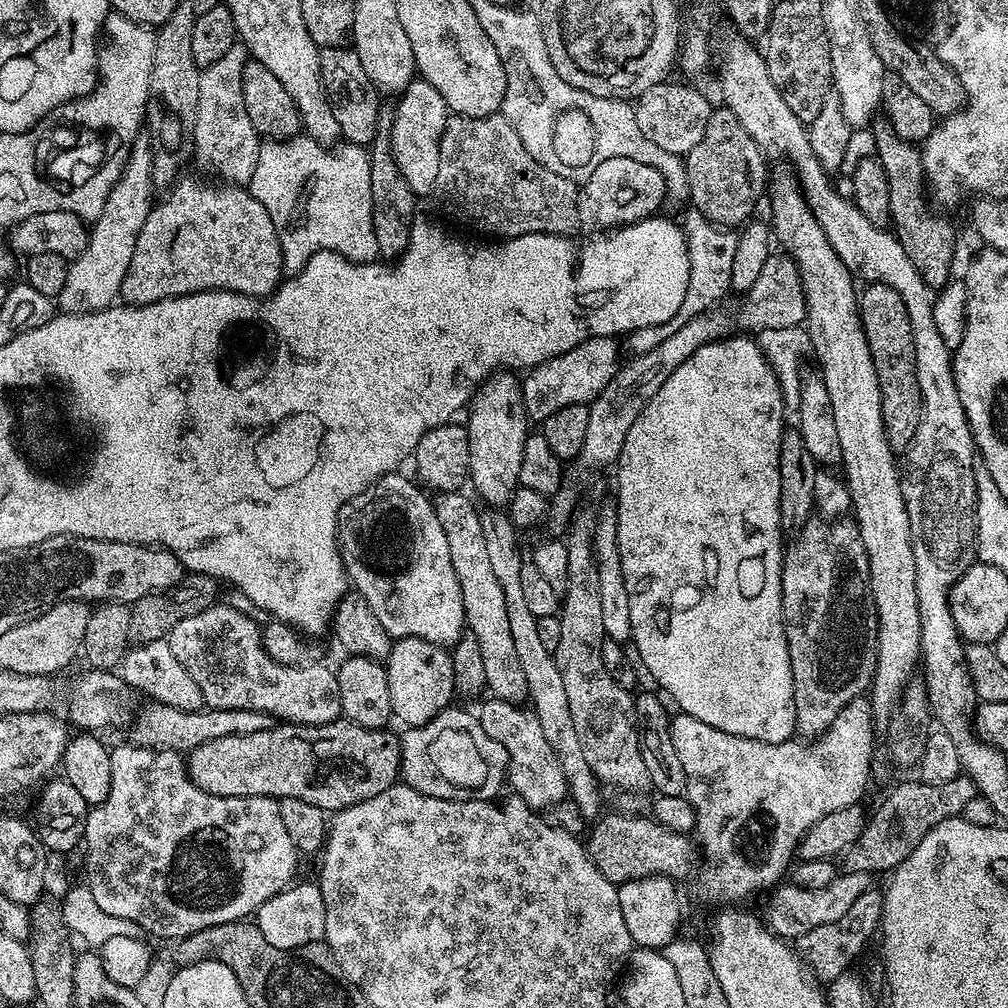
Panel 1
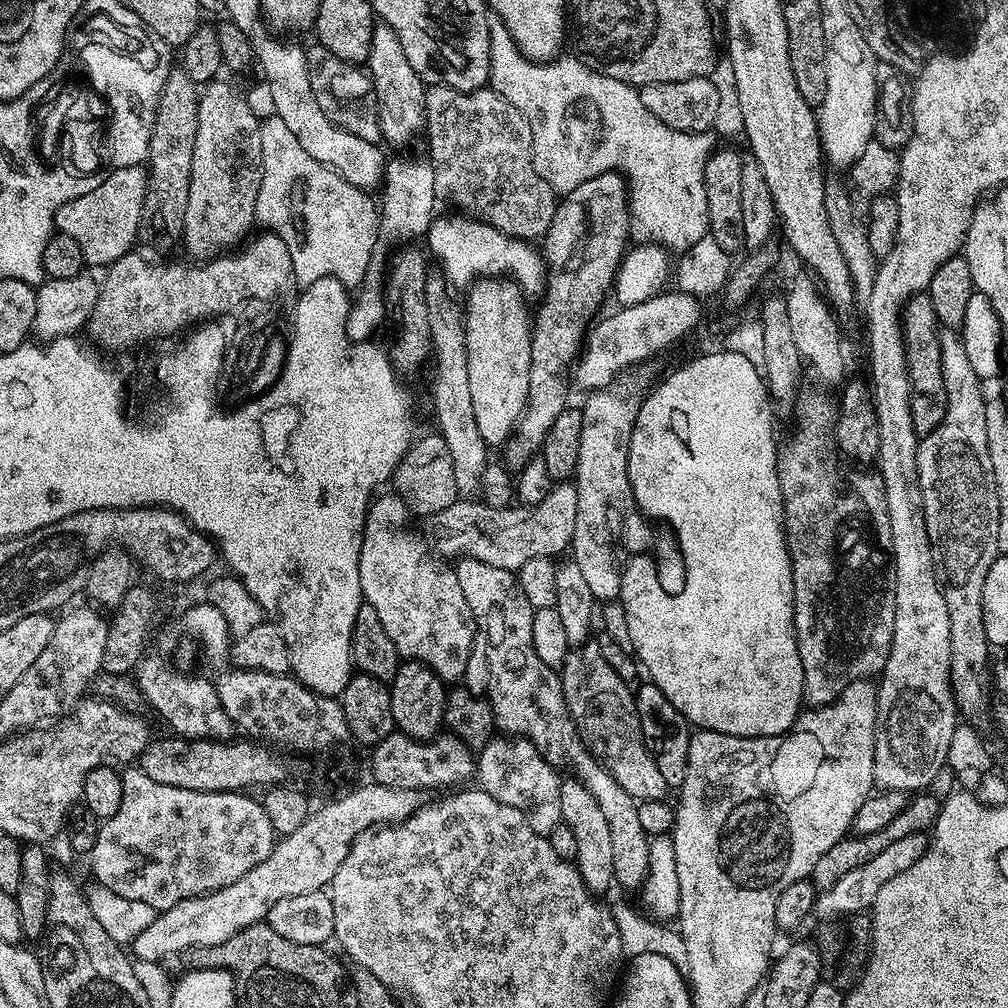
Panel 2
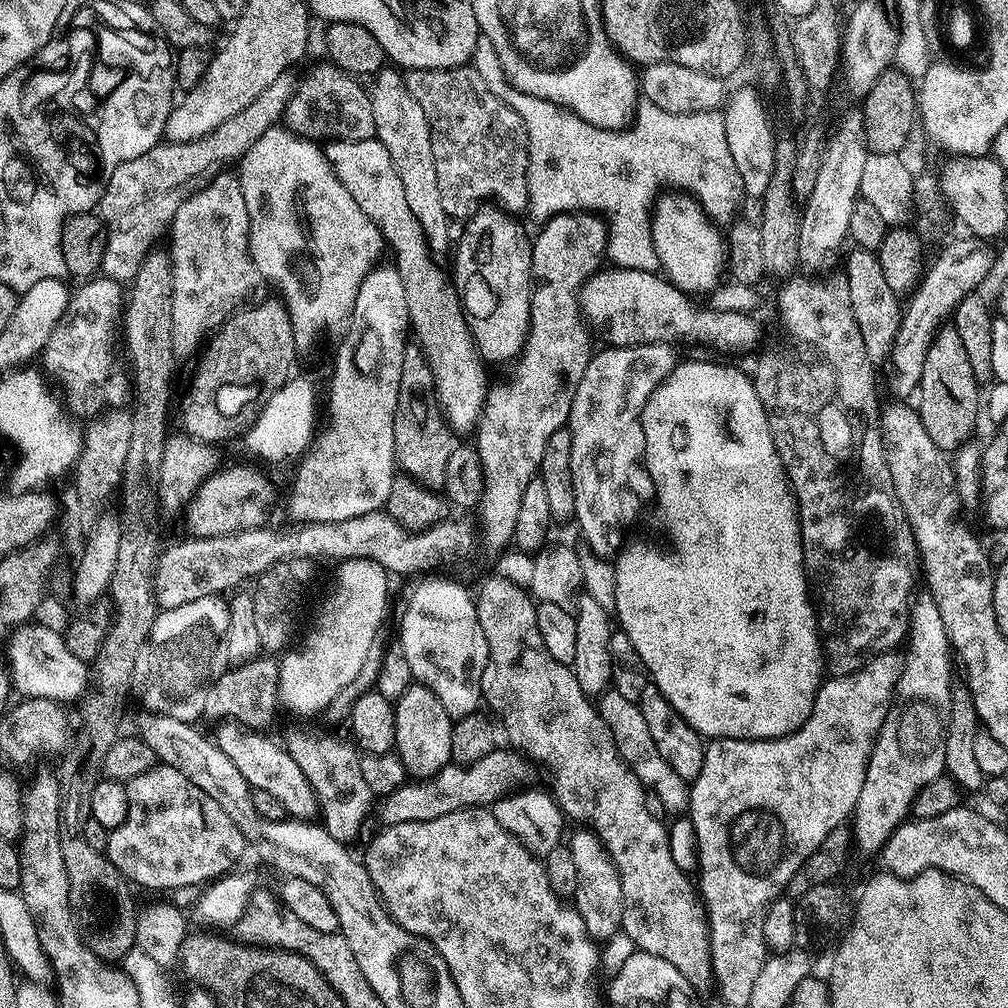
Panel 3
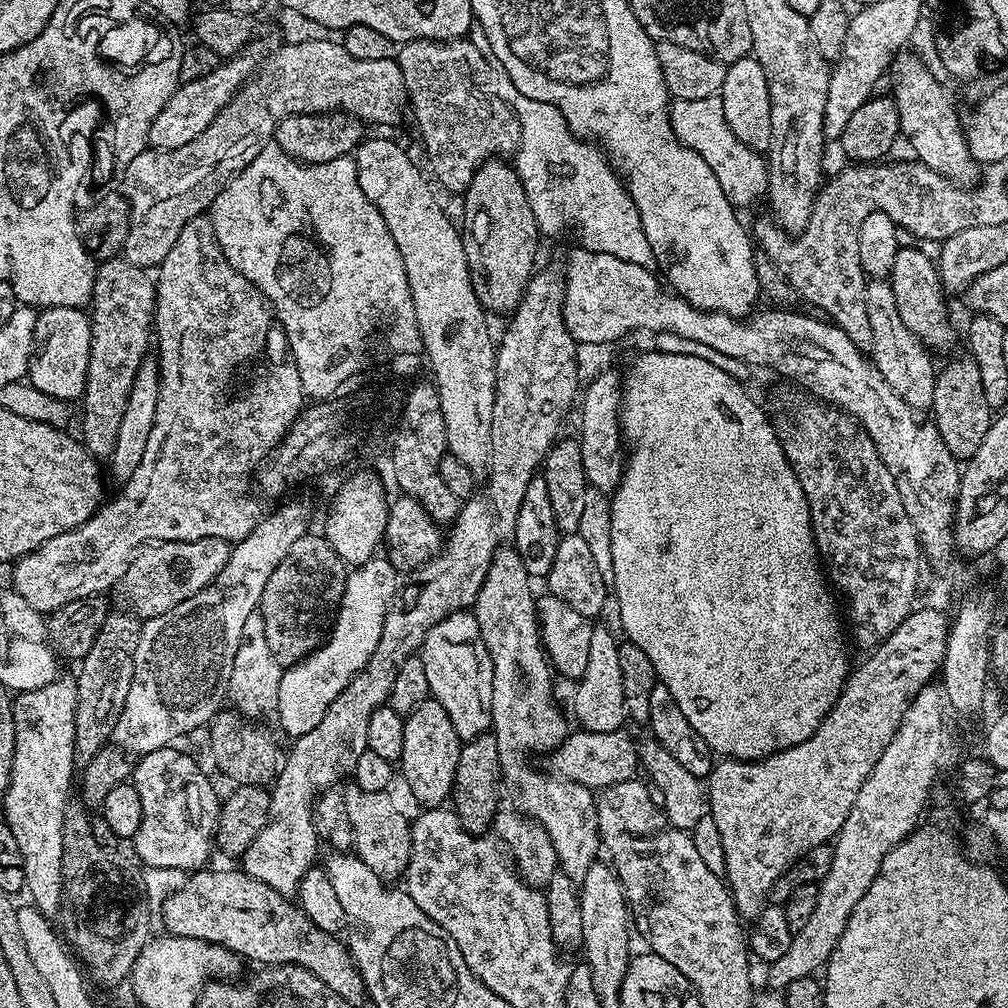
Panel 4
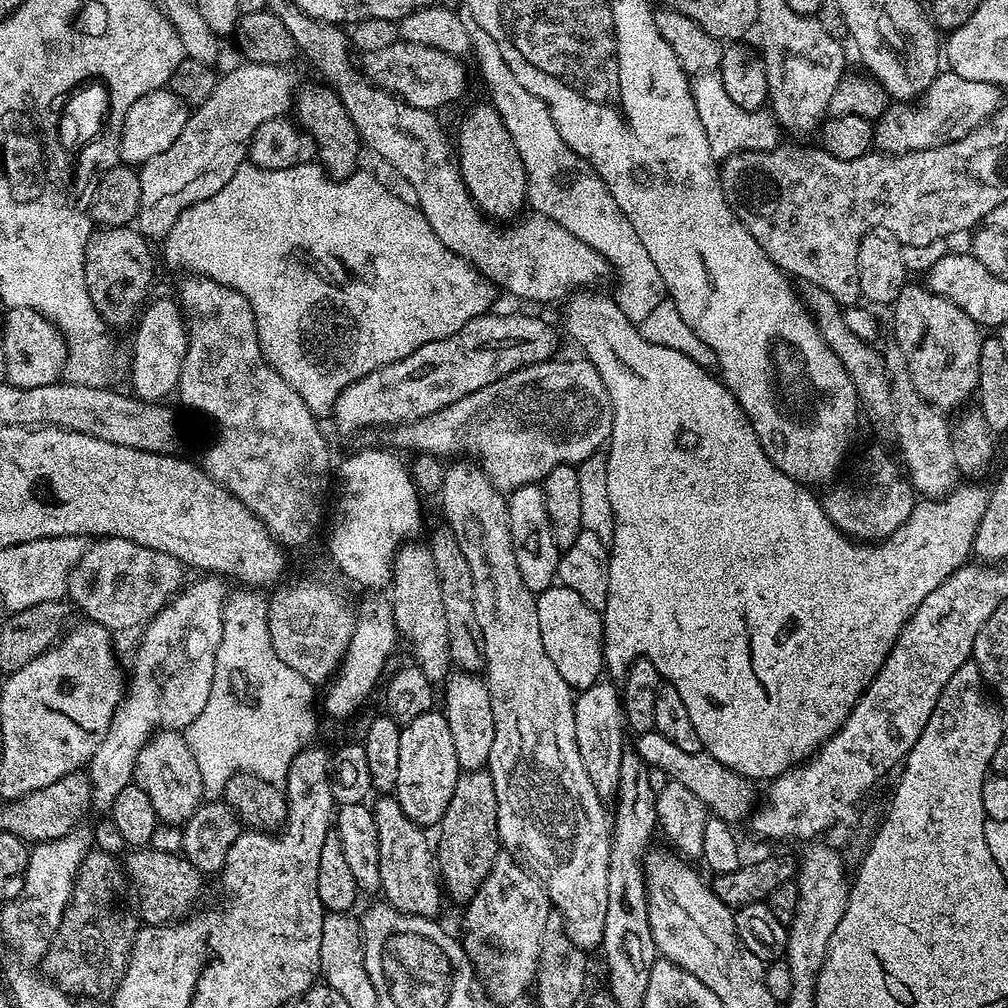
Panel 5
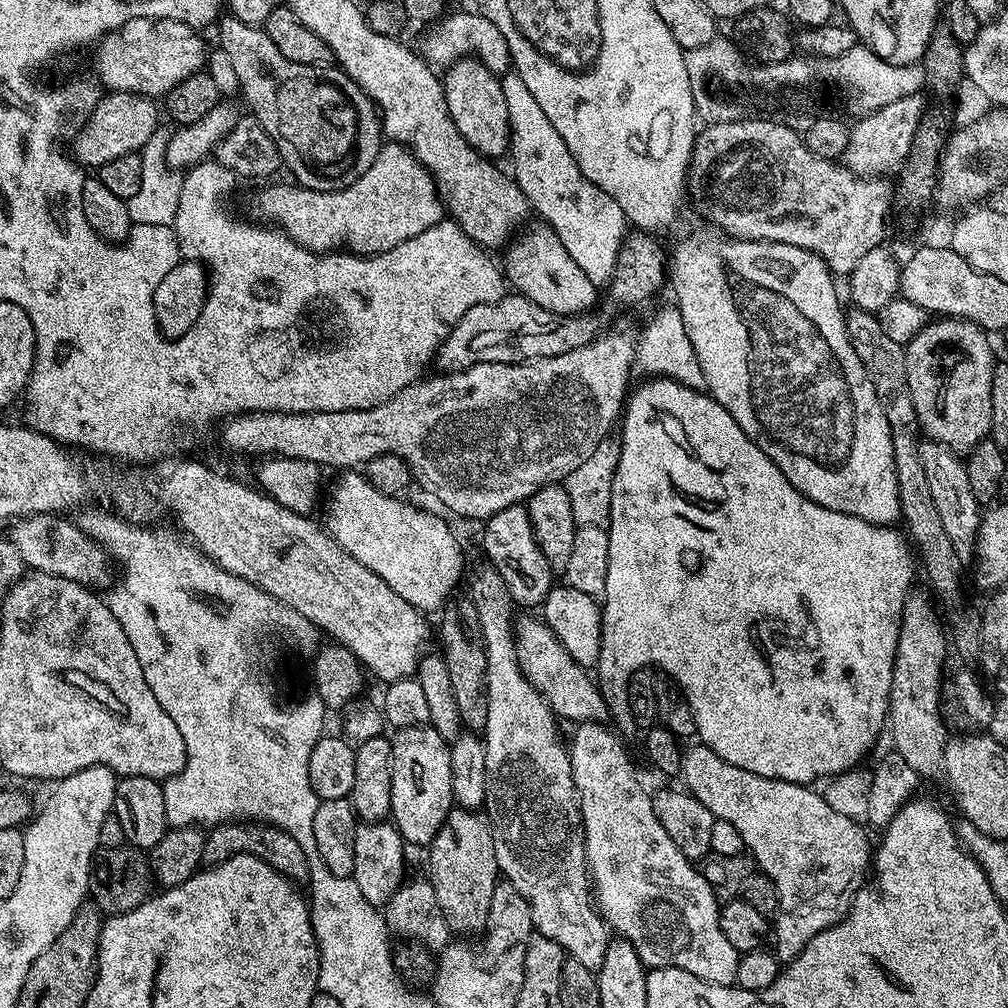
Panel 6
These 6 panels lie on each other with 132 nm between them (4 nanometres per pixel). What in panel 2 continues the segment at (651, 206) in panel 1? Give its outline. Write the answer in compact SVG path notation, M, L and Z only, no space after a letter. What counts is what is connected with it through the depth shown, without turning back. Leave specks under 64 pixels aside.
M603 172L594 178L590 178L586 182L582 182L582 186L575 188L573 192L567 193L557 203L556 213L554 214L554 222L550 222L550 230L542 237L542 255L546 265L546 279L544 282L544 290L542 299L539 301L540 309L535 309L534 323L532 325L532 357L530 358L530 390L528 391L528 405L524 407L524 412L520 416L520 420L516 423L516 430L508 438L507 444L503 445L502 457L503 463L509 469L519 470L523 468L526 462L530 462L539 453L541 446L544 444L546 434L550 430L550 426L554 424L554 418L558 418L558 414L562 414L562 410L569 403L568 388L570 389L570 369L576 363L576 357L579 356L581 347L584 343L585 335L593 323L594 317L597 315L596 307L600 304L600 299L604 296L604 291L609 291L616 279L616 271L620 268L620 261L624 259L626 249L630 244L630 233L628 231L628 182L623 175L618 172Z

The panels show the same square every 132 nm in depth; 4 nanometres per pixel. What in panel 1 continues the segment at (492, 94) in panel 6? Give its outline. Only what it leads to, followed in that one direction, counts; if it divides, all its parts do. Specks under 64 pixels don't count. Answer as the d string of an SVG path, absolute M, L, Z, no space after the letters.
M512 370L493 372L479 388L467 409L468 449L470 450L470 484L485 500L485 505L500 510L508 503L520 482L522 446L530 435L528 413L524 411L521 381Z

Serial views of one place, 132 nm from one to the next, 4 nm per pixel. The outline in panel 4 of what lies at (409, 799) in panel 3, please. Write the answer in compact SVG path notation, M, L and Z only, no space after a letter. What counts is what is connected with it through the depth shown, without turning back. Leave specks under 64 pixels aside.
M573 731L551 753L551 771L561 780L573 780L593 790L607 790L618 782L626 782L637 775L640 768L638 744L627 736L627 731L585 732Z

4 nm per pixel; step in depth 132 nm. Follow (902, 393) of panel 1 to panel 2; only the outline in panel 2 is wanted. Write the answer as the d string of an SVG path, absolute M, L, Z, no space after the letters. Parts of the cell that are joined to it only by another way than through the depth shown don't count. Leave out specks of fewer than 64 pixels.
M919 292L907 300L902 313L902 323L908 377L912 387L914 430L917 437L921 437L935 430L946 414L946 390L942 382L942 350L940 349L942 325L936 319L934 302L930 302L927 292Z

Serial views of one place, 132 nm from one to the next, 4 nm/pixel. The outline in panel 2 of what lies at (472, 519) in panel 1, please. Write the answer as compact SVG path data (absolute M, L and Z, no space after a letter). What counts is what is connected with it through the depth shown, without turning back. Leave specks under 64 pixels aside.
M467 558L457 559L454 567L458 574L458 586L462 586L462 594L466 594L466 606L470 606L472 623L476 625L479 636L478 650L473 651L468 663L467 687L479 689L480 667L484 667L483 691L492 707L495 727L513 738L529 740L548 759L549 764L565 764L568 772L586 786L610 826L615 883L624 888L636 888L639 884L641 887L648 879L650 837L638 822L638 802L626 794L618 782L614 782L614 778L584 747L583 740L577 734L576 723L566 706L560 673L542 662L534 648L534 609L526 594L522 594L517 573Z

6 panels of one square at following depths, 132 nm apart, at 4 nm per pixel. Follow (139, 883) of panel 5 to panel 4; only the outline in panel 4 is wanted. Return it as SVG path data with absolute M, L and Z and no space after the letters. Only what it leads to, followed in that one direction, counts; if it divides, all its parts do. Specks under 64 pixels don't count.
M242 870L208 871L193 871L184 886L163 900L158 916L164 919L167 935L221 944L245 961L257 960L260 966L297 964L322 978L334 994L353 1006L366 1000L364 979L343 939L315 928L298 906L291 908L284 896Z

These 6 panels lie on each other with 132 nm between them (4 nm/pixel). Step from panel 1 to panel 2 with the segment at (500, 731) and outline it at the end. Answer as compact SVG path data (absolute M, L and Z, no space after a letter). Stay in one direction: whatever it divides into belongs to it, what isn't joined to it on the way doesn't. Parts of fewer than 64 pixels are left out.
M496 734L479 749L474 776L477 781L480 779L480 791L490 794L490 798L498 798L498 802L506 802L506 806L514 806L526 818L530 830L547 834L562 823L559 802L562 776L556 772L559 771L529 740Z

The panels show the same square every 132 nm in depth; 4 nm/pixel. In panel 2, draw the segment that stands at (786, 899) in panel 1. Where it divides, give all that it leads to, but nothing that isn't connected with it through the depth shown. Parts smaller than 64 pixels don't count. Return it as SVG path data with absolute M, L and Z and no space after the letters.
M910 834L906 838L898 838L898 842L890 842L890 846L886 846L886 850L882 850L879 854L874 854L870 862L862 862L862 866L850 870L850 874L838 878L834 886L823 889L816 897L815 915L821 916L819 919L827 922L842 916L867 913L878 898L878 890L882 890L882 886L890 882L894 874L902 874L902 870L910 870L910 866L914 866L914 862L922 858L928 845L929 837L924 834Z

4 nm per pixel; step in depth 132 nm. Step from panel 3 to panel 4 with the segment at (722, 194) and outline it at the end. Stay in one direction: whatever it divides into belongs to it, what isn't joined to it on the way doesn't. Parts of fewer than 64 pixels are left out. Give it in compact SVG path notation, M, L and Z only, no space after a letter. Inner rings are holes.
M473 23L467 39L471 40L482 58L491 62L496 93L508 103L518 120L520 141L514 153L514 167L526 190L526 198L534 202L536 225L541 233L564 232L569 228L576 232L581 248L614 254L614 258L652 268L656 259L650 250L650 242L646 242L640 215L625 181L616 175L607 155L595 143L573 136L568 130L568 123L554 106L526 98L526 94L518 91L514 82L510 82L502 62L495 60L494 50L490 50L480 24ZM719 95L693 100L673 99L668 121L672 124L672 133L676 135L677 140L697 152L712 167L733 208L743 210L747 204L754 203L759 196L761 199L767 193L768 165L765 157L756 149L738 142L734 130L728 128Z

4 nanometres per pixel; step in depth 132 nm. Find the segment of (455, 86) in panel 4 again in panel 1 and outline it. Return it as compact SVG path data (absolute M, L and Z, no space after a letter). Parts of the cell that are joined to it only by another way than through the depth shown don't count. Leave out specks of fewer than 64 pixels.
M502 114L482 118L449 115L440 139L434 196L458 223L476 232L485 232L488 238L511 238L522 234L568 236L582 220L577 181L562 178L562 174L554 174L554 170L546 170L546 166L530 158L526 146L522 146L522 138L518 138L514 126Z

